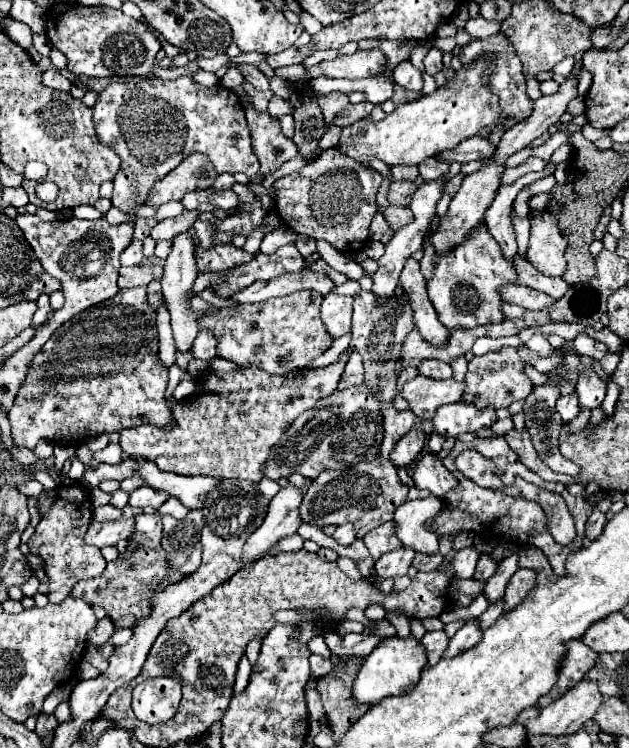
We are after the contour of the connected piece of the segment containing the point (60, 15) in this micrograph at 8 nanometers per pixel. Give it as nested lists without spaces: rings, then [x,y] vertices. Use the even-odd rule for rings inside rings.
[[[58,4],[46,18],[46,36],[54,48],[68,58],[68,70],[74,76],[148,76],[154,78],[152,68],[156,66],[156,54],[162,44],[146,30],[138,20],[128,18],[122,10],[108,6],[82,6],[82,4]]]

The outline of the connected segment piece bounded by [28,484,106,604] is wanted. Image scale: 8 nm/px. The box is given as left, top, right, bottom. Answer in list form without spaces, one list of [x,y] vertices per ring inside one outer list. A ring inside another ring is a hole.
[[[74,484],[74,488],[60,488],[54,506],[46,516],[42,516],[40,524],[36,526],[36,532],[28,542],[30,552],[44,558],[44,564],[46,564],[44,570],[46,570],[48,588],[50,588],[48,598],[54,604],[62,602],[78,580],[96,578],[102,574],[106,566],[106,560],[100,554],[100,548],[86,546],[82,540],[84,530],[88,528],[92,518],[90,510],[92,510],[92,496],[82,484]]]

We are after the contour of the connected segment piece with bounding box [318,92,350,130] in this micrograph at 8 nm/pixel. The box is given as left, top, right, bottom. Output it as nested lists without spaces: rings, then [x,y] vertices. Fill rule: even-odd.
[[[332,92],[328,96],[322,96],[318,100],[320,108],[322,108],[322,114],[324,122],[326,122],[326,130],[330,126],[334,126],[334,120],[338,118],[338,114],[350,104],[348,96],[341,92]]]

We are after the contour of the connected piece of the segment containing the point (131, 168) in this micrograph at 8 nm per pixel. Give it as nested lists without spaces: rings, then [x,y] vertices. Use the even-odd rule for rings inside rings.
[[[176,78],[176,80],[142,80],[142,82],[128,82],[128,84],[110,84],[106,90],[100,92],[98,102],[94,104],[94,122],[96,122],[96,134],[98,140],[106,146],[110,146],[122,160],[120,172],[114,178],[114,194],[112,194],[112,206],[116,206],[124,214],[134,214],[140,206],[146,204],[150,198],[152,186],[164,178],[164,174],[172,172],[184,156],[192,152],[204,152],[214,164],[218,174],[234,174],[244,172],[248,178],[256,178],[258,174],[258,158],[254,154],[252,142],[250,142],[250,130],[244,116],[244,108],[240,106],[240,98],[226,90],[224,86],[206,88],[198,84],[194,78]]]

